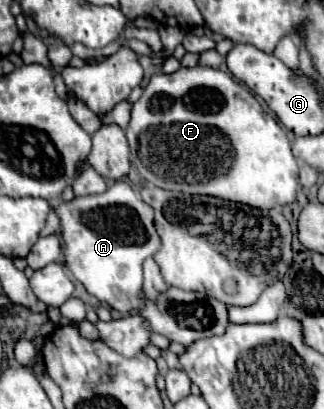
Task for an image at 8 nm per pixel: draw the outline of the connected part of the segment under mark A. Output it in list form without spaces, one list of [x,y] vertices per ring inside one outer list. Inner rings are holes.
[[[115,181],[101,195],[75,197],[71,203],[55,207],[61,219],[61,243],[65,245],[69,271],[93,297],[123,315],[141,309],[143,261],[153,257],[155,249],[161,245],[153,225],[153,209],[129,185],[127,181]]]

